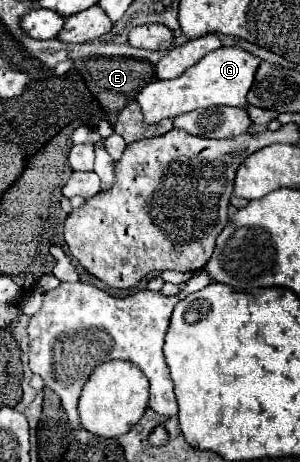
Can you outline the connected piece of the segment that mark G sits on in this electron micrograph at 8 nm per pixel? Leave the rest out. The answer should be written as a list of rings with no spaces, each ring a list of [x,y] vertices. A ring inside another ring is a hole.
[[[220,47],[208,53],[198,65],[184,71],[180,77],[170,81],[152,81],[148,83],[138,95],[136,101],[142,107],[142,115],[146,123],[158,123],[166,117],[176,117],[182,113],[190,113],[202,107],[216,107],[216,105],[234,105],[246,107],[246,95],[254,83],[254,75],[260,67],[262,59],[256,55],[240,49],[240,47]]]

